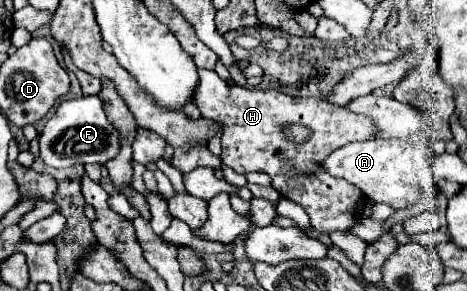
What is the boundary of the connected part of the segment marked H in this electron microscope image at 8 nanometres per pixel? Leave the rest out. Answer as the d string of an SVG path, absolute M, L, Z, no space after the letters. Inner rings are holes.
M199 68L199 86L195 90L195 104L201 110L201 116L223 126L219 158L225 166L231 166L239 174L267 172L271 176L271 186L283 198L303 206L311 218L311 226L319 234L351 230L351 226L355 226L359 220L355 218L355 206L359 206L359 198L365 196L357 186L327 174L327 170L323 170L323 158L349 142L371 140L377 134L371 118L321 98L299 98L277 90L255 90L243 86L229 88L217 72L203 68ZM285 122L309 126L313 130L311 138L305 144L287 142L281 134L281 124Z

